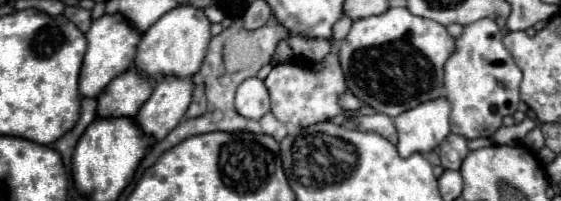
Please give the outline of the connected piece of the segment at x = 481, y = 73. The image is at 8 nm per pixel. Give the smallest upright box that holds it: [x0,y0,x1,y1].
[445,18,521,140]

